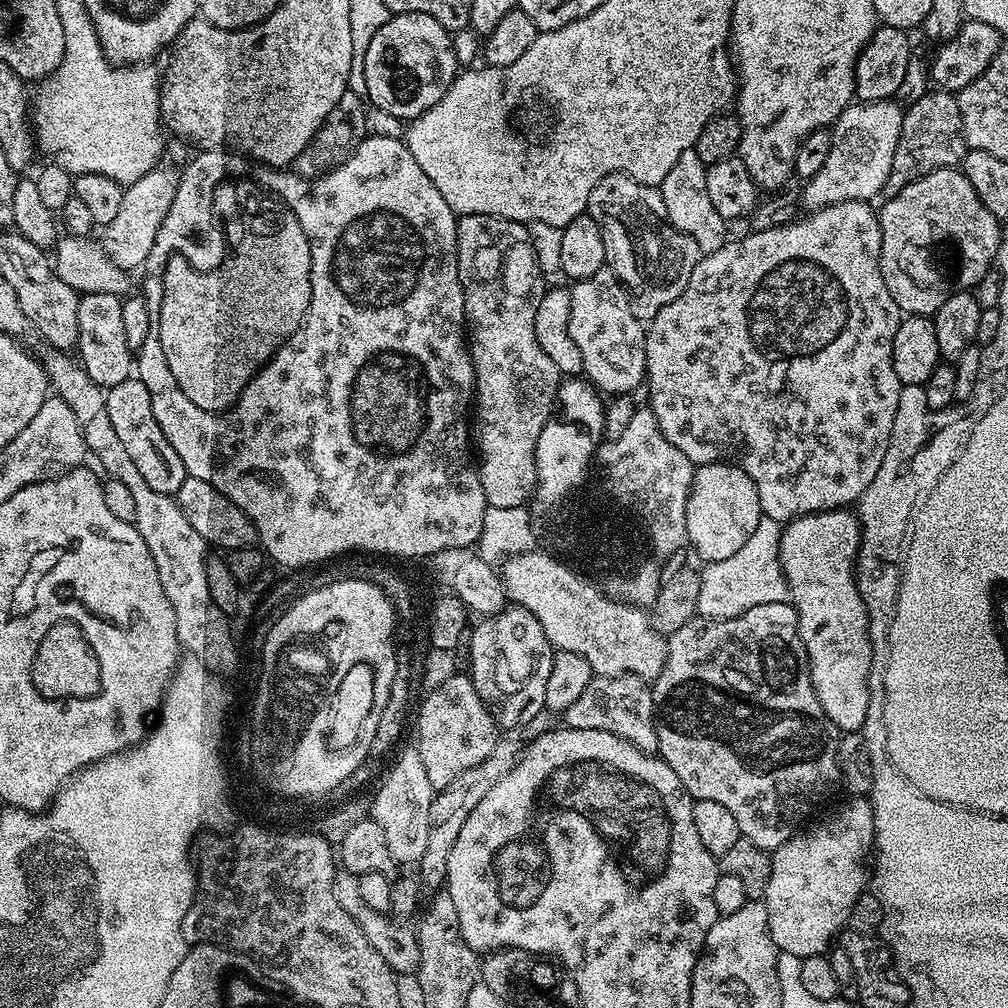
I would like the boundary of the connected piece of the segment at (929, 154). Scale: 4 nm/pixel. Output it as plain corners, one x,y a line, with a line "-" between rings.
935,90
907,105
894,154
891,179
901,185
914,182
939,168
950,168
963,161
966,151
959,99
947,90

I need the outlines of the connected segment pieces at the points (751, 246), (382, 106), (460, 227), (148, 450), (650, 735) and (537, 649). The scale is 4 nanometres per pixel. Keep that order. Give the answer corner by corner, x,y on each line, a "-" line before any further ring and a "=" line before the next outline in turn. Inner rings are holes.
855,200
854,202
838,202
834,206
815,209
805,220
796,218
791,223
778,225
777,228
762,230
761,232
749,231
748,236
741,240
729,239
718,250
701,255
699,262
694,266
694,274
690,274
690,282
686,282
686,290
678,294
670,303
664,304
651,317
652,325
647,325
644,333
644,345
646,346
646,389
648,388
647,407
651,408
666,442
671,442
693,466
701,464
735,464
754,482
758,490
758,502
763,515
770,519
797,519
800,516
809,516
815,512
831,512
833,510
844,510
849,506
855,505
859,501
860,495
874,482
874,474
878,474
878,466
882,466
882,458
886,458
886,446
890,442
890,434
894,430
894,414
898,414
898,398
902,387
898,374
894,374
894,362
892,361
892,347
894,346
894,334
898,334
898,326
902,319
899,304
894,302
894,298
888,289
888,281
882,278
880,269
880,251
882,250
882,230
880,229
880,217
877,209
871,203
=
398,12
389,15
388,21
370,38
364,55
364,88
368,91
368,100
380,112
393,116
396,120
411,122
422,115
430,106
434,106
446,94
448,87
456,81
458,65
453,37
430,14
417,12
=
470,214
462,216
456,222
456,253
458,254
458,278
462,282
464,291
464,319
466,321
466,336
470,341
472,365
476,375
476,391
474,393
474,448
478,453
478,471
482,490
486,494
486,502
490,507
522,507
533,499
536,491
536,447
538,436
546,426
546,422
552,419
554,409
558,404
558,393
562,383
560,372
542,354
542,346
538,346
538,338
534,338
534,314
538,310
538,302
542,302
546,291
544,276
540,273
540,260
532,249
532,236
527,227
519,220
507,220
501,216
487,216
486,214
=
130,378
126,382
118,382
118,386
107,389
106,411
110,413
110,423
122,441
122,447
129,452
142,478
146,478
146,486
167,496
175,494
182,486
186,475
182,458
178,458
174,446
166,442
166,434
162,434
162,426
158,426
158,418
154,418
149,391
142,380
=
596,676
586,690
582,690
578,702
562,714
569,728
578,730
606,730
649,754
658,749
656,733
656,706
652,702
652,689
636,676
=
505,606
483,622
470,632
472,685
501,729
524,728
539,712
545,711
546,682
550,678
554,649
538,618
525,608

